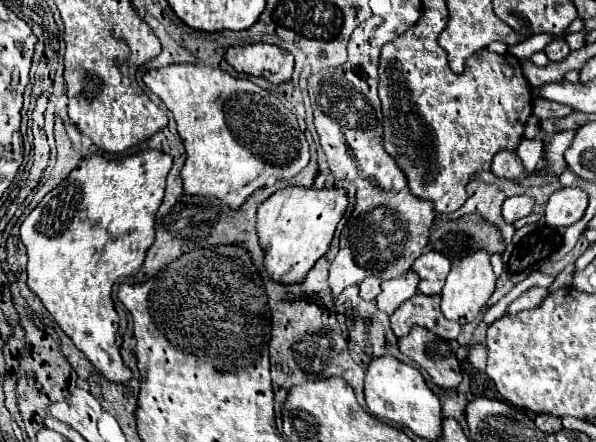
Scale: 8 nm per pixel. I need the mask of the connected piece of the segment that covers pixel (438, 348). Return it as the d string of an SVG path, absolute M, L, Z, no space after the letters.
M412 327L408 335L398 339L400 351L416 361L442 389L456 389L462 381L460 363L456 359L458 341L442 339L424 327Z

